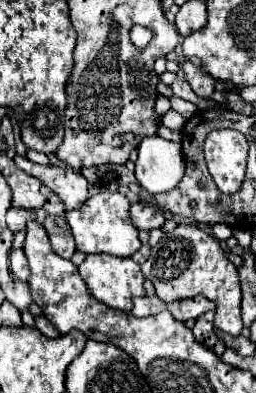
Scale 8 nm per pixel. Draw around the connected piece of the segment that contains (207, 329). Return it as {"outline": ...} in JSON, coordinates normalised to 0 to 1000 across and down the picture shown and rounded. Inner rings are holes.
{"outline":[[[832,791],[816,796],[793,796],[785,807],[770,807],[762,817],[762,832],[754,832],[754,847],[762,847],[762,863],[793,878],[809,878],[848,908],[871,903],[879,893],[879,878],[848,863],[840,852],[840,827],[832,827]]]}

